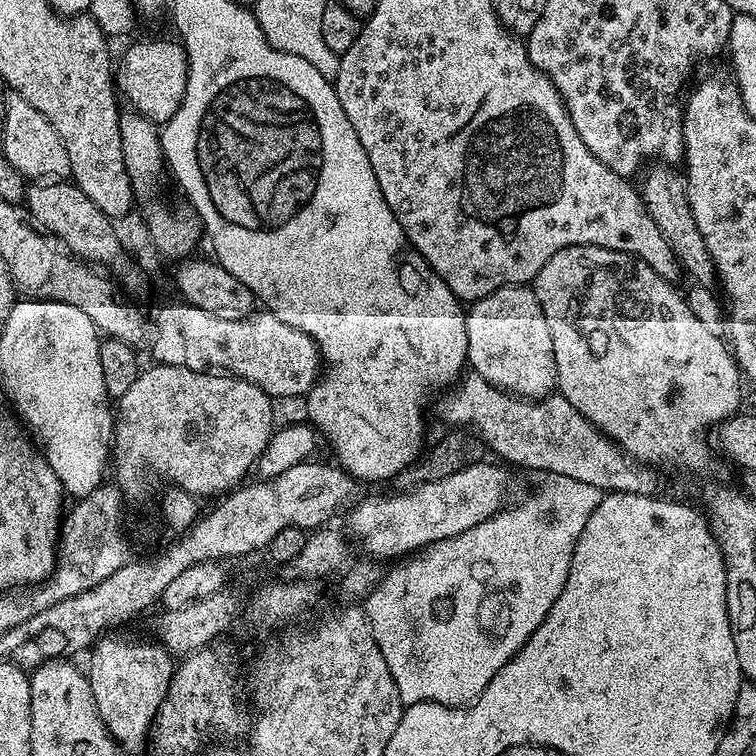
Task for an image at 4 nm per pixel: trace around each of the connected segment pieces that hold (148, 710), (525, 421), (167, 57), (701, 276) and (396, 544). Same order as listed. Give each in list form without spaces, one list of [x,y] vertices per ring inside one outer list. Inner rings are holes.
[[[105,635],[92,645],[86,675],[108,735],[125,753],[132,754],[149,747],[152,725],[172,681],[174,657],[159,642],[115,640],[114,637]]]
[[[469,371],[461,375],[458,383],[451,390],[445,391],[439,397],[436,408],[440,416],[448,426],[463,426],[479,436],[493,457],[499,458],[505,465],[517,464],[520,468],[533,468],[539,474],[551,474],[554,476],[565,476],[574,478],[578,482],[587,482],[590,486],[598,486],[601,493],[629,492],[630,494],[642,494],[651,496],[657,491],[660,480],[657,469],[640,463],[626,455],[614,441],[602,434],[595,428],[588,419],[566,398],[559,394],[544,397],[543,400],[525,400],[522,396],[513,396],[510,392],[503,392],[500,388],[494,387],[486,382],[477,372]]]
[[[144,40],[141,44],[132,44],[121,56],[114,68],[114,84],[119,95],[128,99],[127,107],[133,112],[140,113],[147,120],[151,120],[157,126],[168,123],[170,118],[182,106],[182,98],[186,94],[186,82],[188,81],[188,56],[184,52],[184,45],[172,40]]]
[[[652,162],[643,169],[643,176],[644,181],[639,181],[638,191],[650,218],[654,218],[654,226],[658,226],[658,231],[662,234],[662,238],[666,238],[670,250],[674,250],[681,269],[687,275],[689,273],[695,283],[713,289],[718,282],[716,267],[710,252],[706,250],[706,242],[702,242],[698,222],[694,222],[694,214],[690,214],[690,202],[681,173],[675,167],[663,162]]]
[[[490,463],[467,466],[449,477],[428,481],[408,491],[397,491],[392,496],[368,496],[361,504],[353,503],[347,528],[350,536],[352,531],[351,539],[356,539],[369,557],[385,562],[406,552],[419,553],[434,542],[454,538],[478,526],[478,522],[486,522],[486,518],[503,509],[500,507],[508,496],[509,469]]]

